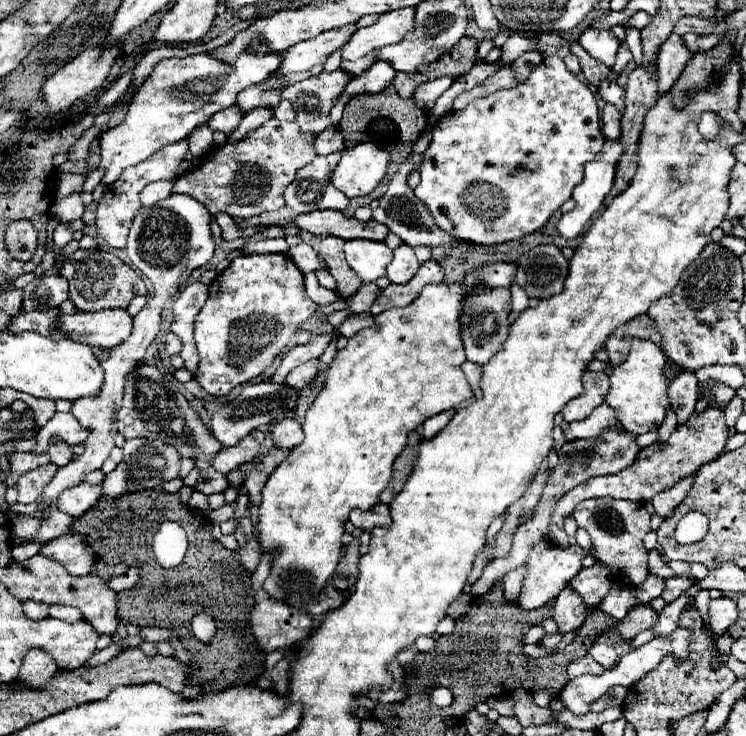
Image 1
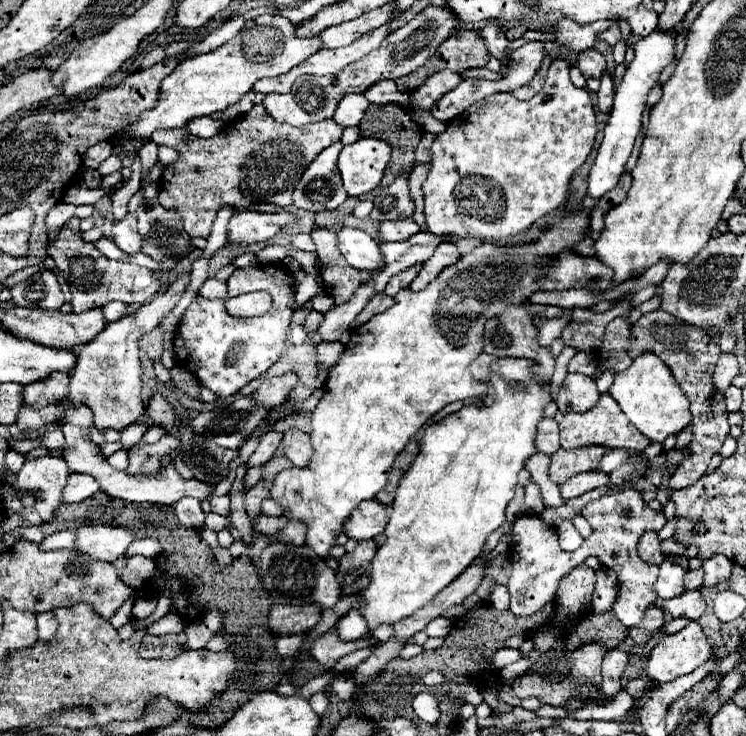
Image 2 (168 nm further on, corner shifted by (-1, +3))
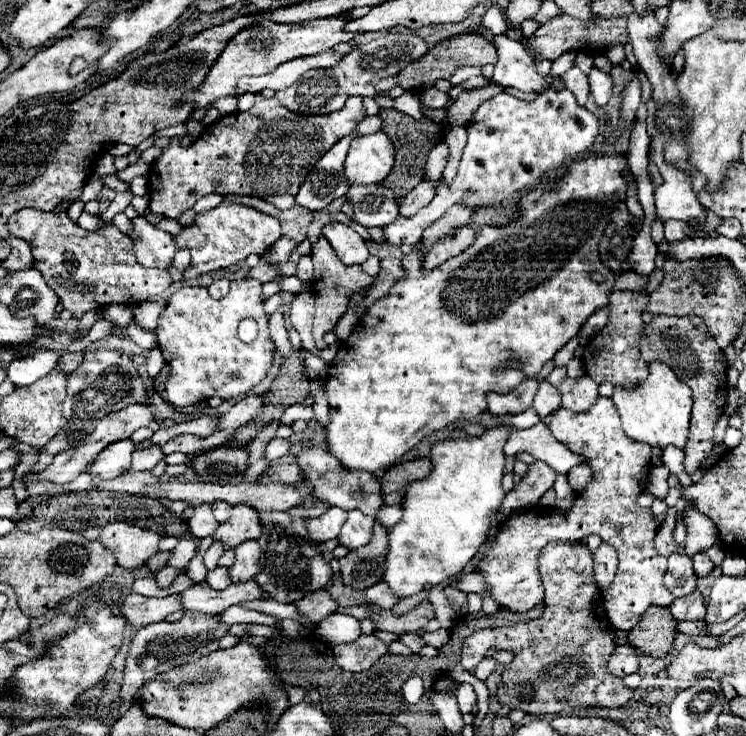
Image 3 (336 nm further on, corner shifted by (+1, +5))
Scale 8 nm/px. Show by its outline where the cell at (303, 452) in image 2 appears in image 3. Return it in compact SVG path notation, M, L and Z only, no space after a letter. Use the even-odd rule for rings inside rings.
M304 446L296 456L296 464L304 472L304 482L312 484L314 494L330 506L340 506L344 510L356 508L356 510L362 510L364 514L376 516L378 508L384 504L380 496L380 482L376 476L372 478L372 474L364 470L344 470L338 464L338 460L320 446Z

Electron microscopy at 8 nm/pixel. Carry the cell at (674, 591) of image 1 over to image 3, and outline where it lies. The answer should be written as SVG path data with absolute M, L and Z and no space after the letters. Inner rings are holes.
M696 554L692 560L694 560L694 570L698 578L706 578L714 570L714 564L708 560L706 554Z

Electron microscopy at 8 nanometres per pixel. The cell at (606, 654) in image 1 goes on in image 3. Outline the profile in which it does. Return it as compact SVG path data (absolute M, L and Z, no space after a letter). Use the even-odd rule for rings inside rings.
M630 644L616 646L616 650L612 652L606 668L614 676L626 676L626 674L636 672L638 670L638 654L636 654L636 650Z

